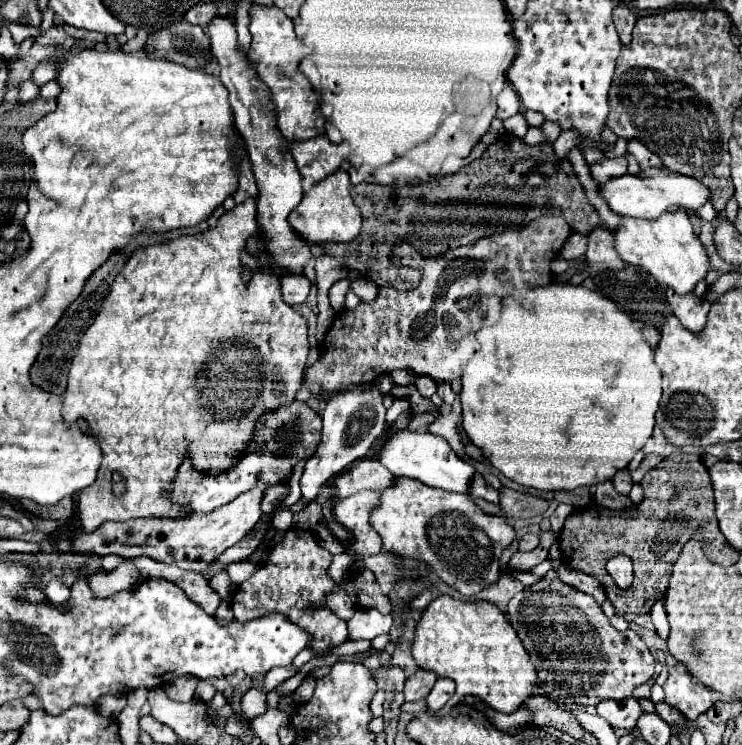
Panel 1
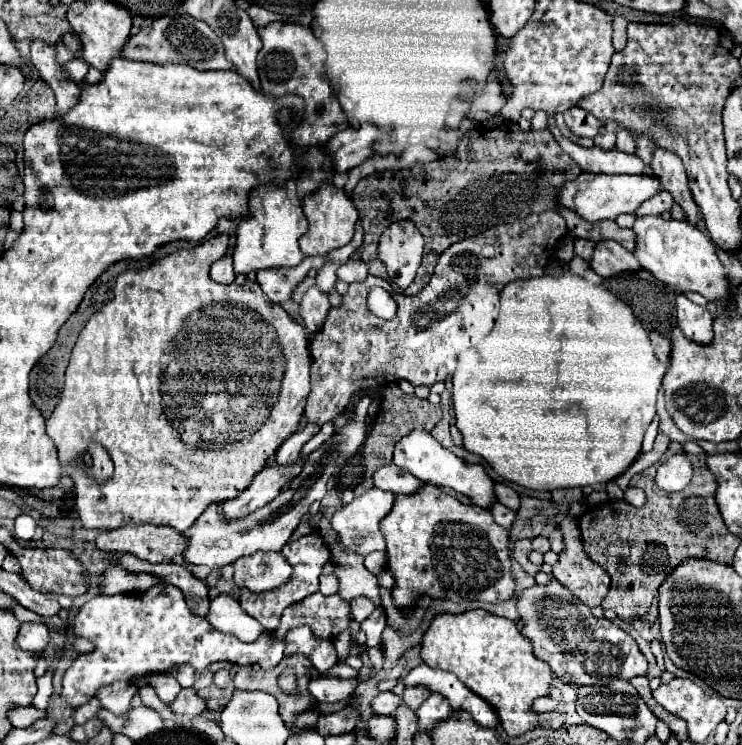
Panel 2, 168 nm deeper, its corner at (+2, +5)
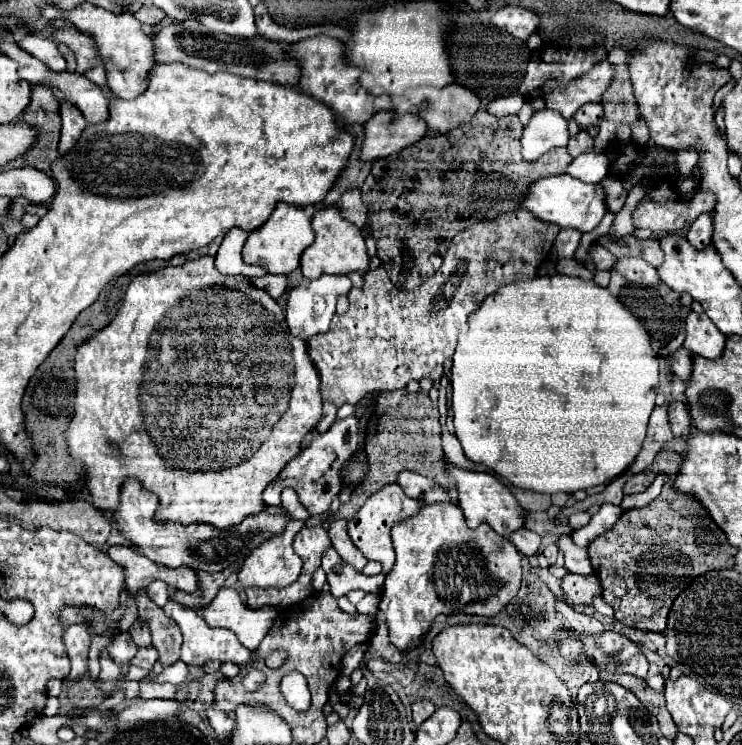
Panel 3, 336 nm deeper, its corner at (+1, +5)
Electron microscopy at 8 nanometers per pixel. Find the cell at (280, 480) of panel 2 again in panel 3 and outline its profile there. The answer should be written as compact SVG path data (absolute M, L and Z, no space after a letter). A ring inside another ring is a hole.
M349 416L345 420L335 420L333 426L325 434L317 434L311 440L311 446L307 446L297 458L293 458L285 470L279 474L277 480L273 480L265 492L263 500L267 506L281 506L281 492L283 488L293 488L299 496L299 502L309 510L309 516L321 516L329 510L333 498L343 488L343 476L341 470L345 464L353 458L359 446L359 432L357 432L357 418Z

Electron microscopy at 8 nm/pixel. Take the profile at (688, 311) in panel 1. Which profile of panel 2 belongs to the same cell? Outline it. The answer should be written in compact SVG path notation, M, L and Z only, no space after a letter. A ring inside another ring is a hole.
M676 294L676 318L684 336L698 344L708 344L712 340L712 314L688 300L684 294Z

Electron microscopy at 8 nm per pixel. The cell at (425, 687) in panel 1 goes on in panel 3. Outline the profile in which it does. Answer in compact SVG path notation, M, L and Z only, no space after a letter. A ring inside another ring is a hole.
M429 700L413 702L413 724L415 724L415 726L423 724L433 712L435 712L435 706L433 706Z

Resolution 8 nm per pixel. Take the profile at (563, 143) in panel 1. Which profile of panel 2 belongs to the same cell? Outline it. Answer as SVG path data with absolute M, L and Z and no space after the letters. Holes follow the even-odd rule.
M570 108L568 112L564 112L564 120L572 134L584 138L594 138L598 134L598 128L602 126L600 120L596 120L592 114L588 114L582 108Z

